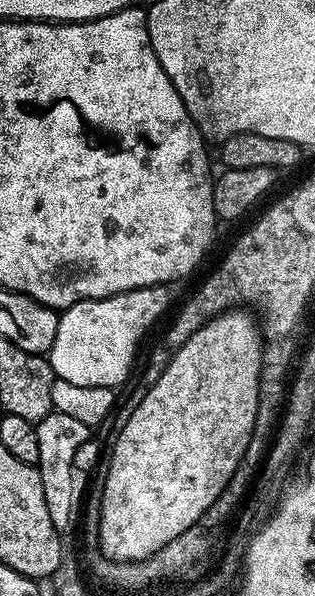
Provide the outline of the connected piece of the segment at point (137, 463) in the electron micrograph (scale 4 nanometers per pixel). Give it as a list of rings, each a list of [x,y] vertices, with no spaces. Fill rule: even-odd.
[[[237,307],[211,318],[205,325],[190,335],[185,343],[175,349],[170,356],[166,369],[159,379],[148,386],[149,390],[140,395],[137,406],[125,418],[125,426],[117,433],[113,441],[113,454],[109,457],[106,468],[106,481],[102,493],[102,517],[99,523],[100,550],[110,561],[145,560],[155,555],[161,547],[171,542],[176,536],[192,528],[202,520],[201,517],[210,508],[216,506],[218,499],[229,486],[229,480],[235,475],[248,445],[252,441],[253,428],[256,423],[256,412],[259,411],[260,377],[263,354],[263,333],[259,328],[258,318],[244,313],[244,308]]]

